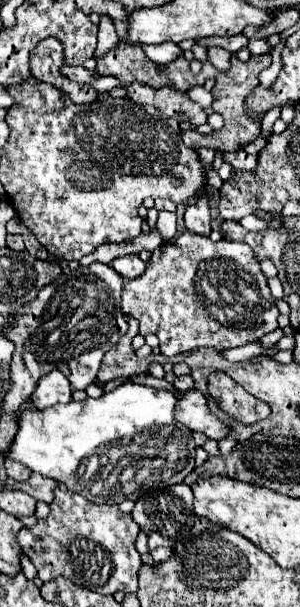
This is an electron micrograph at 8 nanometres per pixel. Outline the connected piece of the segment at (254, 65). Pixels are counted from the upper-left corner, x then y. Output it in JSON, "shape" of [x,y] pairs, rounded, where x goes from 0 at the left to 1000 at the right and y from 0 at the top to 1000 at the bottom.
{"shape":[[[870,89],[870,92],[837,92],[830,102],[803,102],[790,92],[777,92],[777,102],[770,102],[770,112],[750,119],[750,122],[730,122],[723,125],[723,135],[710,142],[710,181],[730,185],[743,194],[750,194],[750,208],[723,217],[703,217],[690,224],[670,224],[657,221],[650,214],[623,214],[610,217],[610,234],[643,244],[643,247],[663,247],[663,244],[710,244],[710,247],[730,247],[730,250],[790,250],[803,247],[810,241],[837,237],[857,224],[863,224],[863,214],[870,214],[870,201],[843,198],[837,191],[823,191],[817,185],[817,165],[823,158],[850,148],[857,142],[857,125],[877,112],[890,112],[903,105],[903,92],[897,89]]]}

